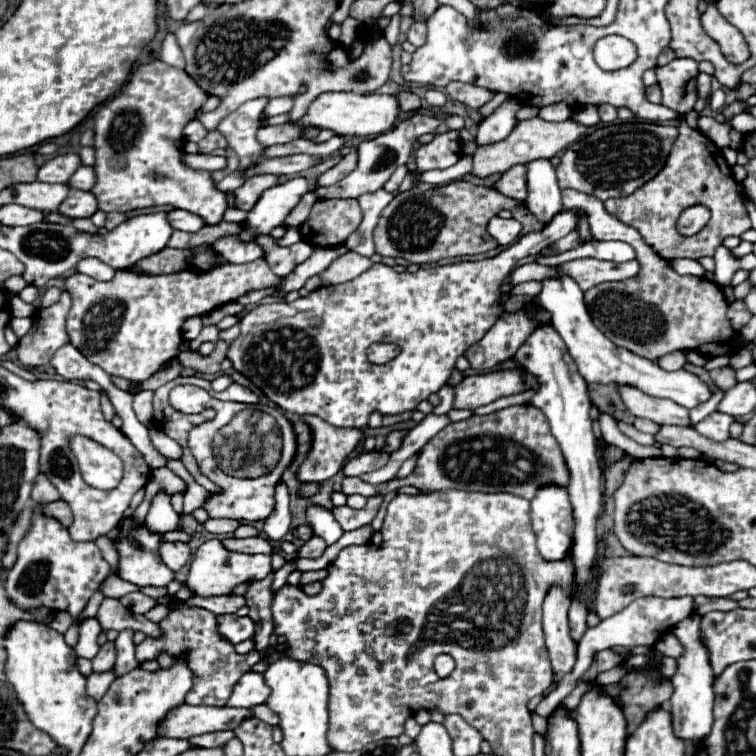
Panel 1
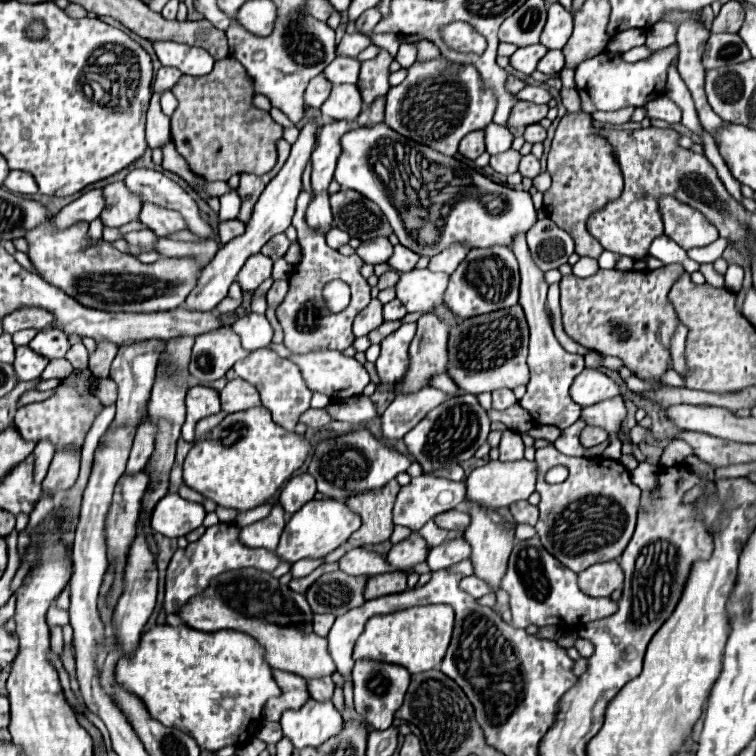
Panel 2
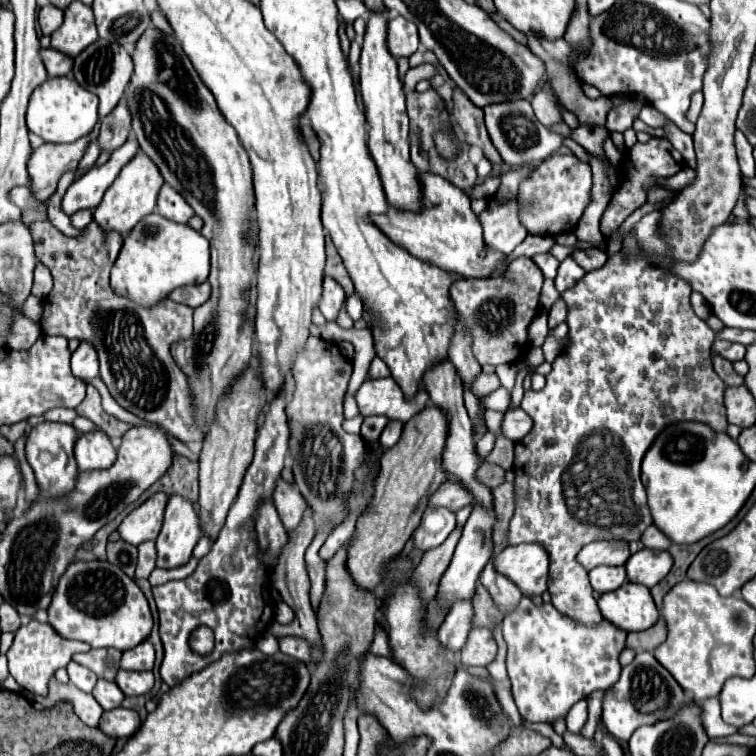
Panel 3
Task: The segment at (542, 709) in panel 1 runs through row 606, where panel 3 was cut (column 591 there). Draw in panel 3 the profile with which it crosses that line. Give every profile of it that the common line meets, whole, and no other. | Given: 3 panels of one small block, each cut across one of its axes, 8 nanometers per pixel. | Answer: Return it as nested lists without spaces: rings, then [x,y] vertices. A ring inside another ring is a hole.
[[[522,598],[518,608],[502,620],[504,640],[508,644],[508,678],[512,682],[512,694],[516,706],[526,722],[548,722],[566,716],[572,704],[582,698],[588,698],[596,690],[608,690],[620,676],[618,656],[626,644],[626,632],[612,626],[608,620],[602,620],[596,626],[586,626],[558,612],[554,604],[536,606],[530,598]]]

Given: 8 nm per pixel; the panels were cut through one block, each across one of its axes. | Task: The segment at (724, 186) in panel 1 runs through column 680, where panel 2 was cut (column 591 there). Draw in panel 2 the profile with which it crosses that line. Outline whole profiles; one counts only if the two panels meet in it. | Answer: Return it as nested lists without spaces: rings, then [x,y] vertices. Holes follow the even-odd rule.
[[[566,114],[556,130],[552,148],[548,154],[548,174],[552,176],[552,186],[544,192],[544,208],[548,216],[564,228],[576,242],[578,256],[598,258],[604,248],[600,242],[586,230],[586,220],[594,210],[604,208],[612,198],[618,198],[622,192],[622,174],[616,164],[612,146],[604,136],[598,134],[598,128],[592,126],[592,116]]]

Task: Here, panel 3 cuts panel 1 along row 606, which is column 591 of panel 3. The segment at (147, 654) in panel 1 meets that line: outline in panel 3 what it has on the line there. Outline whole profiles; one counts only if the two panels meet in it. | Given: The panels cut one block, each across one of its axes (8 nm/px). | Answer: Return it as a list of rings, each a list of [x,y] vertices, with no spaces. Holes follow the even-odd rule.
[[[552,154],[546,158],[530,178],[520,184],[522,194],[522,224],[530,234],[536,236],[558,236],[564,232],[572,232],[582,218],[586,206],[590,204],[592,190],[592,172],[588,164],[580,164],[574,154]]]

